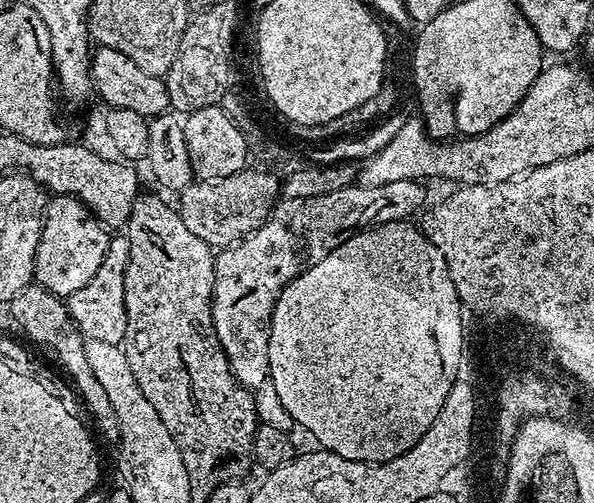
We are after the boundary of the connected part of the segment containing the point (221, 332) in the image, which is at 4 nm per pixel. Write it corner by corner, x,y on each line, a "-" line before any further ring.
414,178
394,180
381,186
353,184
326,192
326,196
306,196
305,198
281,197
272,207
271,214
252,234
239,242
225,246
215,255
214,286
212,292
212,332
232,365
232,375
244,386
255,388
269,381
268,341
272,312
280,294
304,270
309,270
318,260
330,256
334,248
344,245
345,235
359,232
385,222
399,222
407,219
416,209
425,205
423,181

